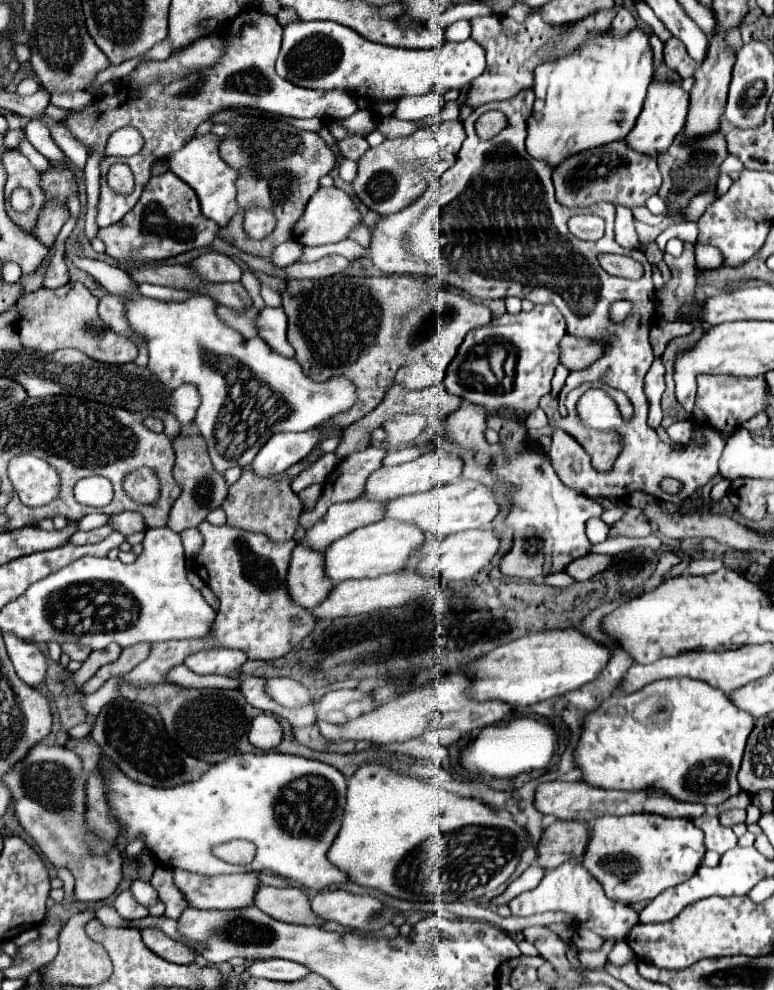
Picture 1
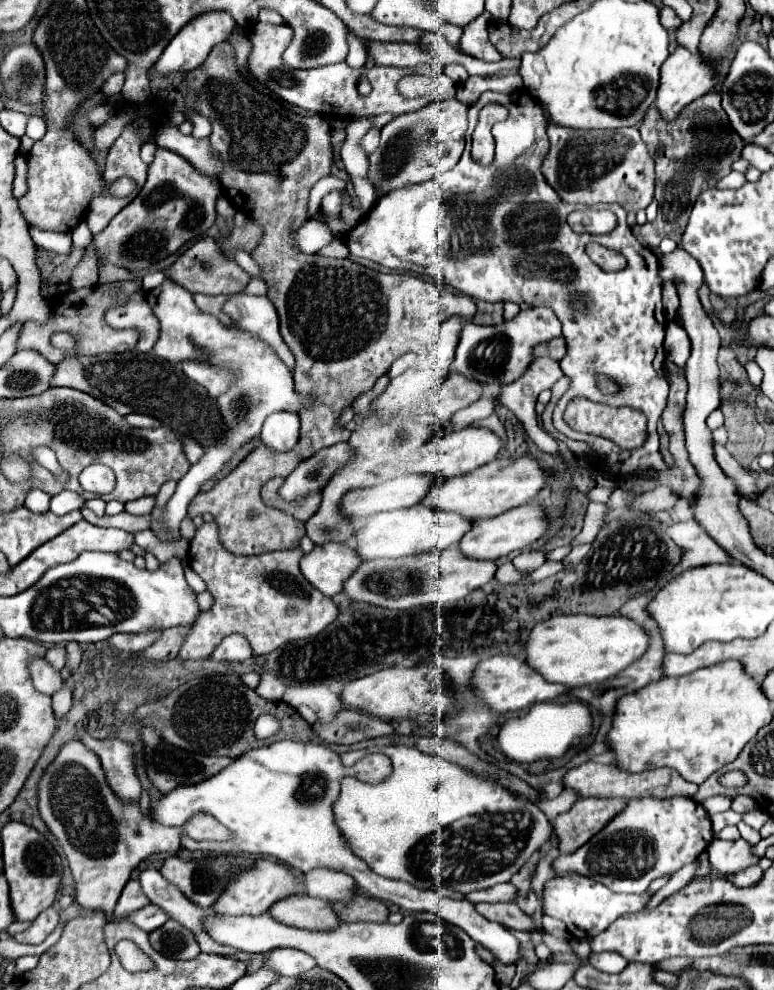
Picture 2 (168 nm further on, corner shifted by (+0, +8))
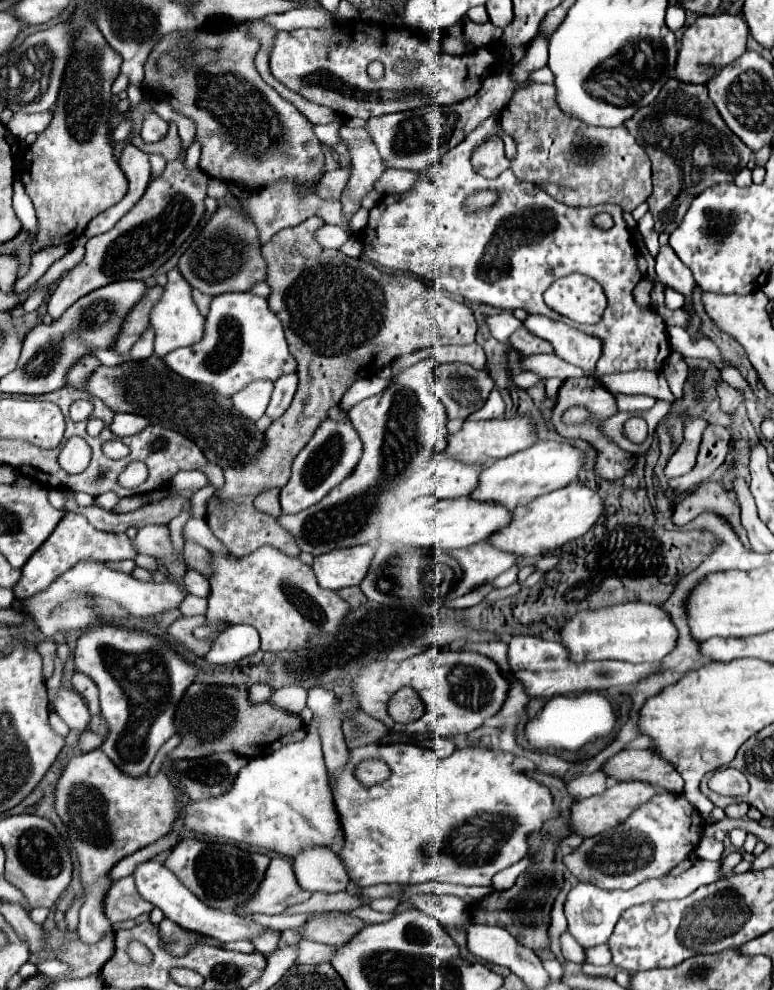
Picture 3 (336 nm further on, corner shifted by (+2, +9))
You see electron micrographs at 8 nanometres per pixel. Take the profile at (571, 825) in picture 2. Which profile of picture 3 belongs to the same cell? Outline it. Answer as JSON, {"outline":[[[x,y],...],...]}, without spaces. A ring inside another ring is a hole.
{"outline":[[[628,781],[628,783],[616,783],[614,787],[608,787],[604,793],[576,801],[570,807],[570,831],[578,833],[582,837],[594,837],[606,829],[612,829],[614,825],[622,823],[638,805],[646,803],[654,795],[654,787],[646,785],[642,781]]]}

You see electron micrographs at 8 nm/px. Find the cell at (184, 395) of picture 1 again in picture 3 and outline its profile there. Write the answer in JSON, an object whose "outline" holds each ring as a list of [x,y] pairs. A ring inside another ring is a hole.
{"outline":[[[252,293],[216,295],[206,317],[206,331],[202,341],[192,347],[176,349],[164,359],[178,375],[186,377],[188,381],[206,383],[226,397],[244,389],[250,381],[276,381],[286,373],[296,373],[296,361],[288,353],[282,323],[268,309],[266,299]]]}

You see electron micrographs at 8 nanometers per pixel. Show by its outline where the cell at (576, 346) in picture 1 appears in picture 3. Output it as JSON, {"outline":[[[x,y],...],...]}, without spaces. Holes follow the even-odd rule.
{"outline":[[[520,327],[510,337],[510,343],[512,343],[512,347],[516,347],[522,353],[554,353],[554,347],[548,341],[544,341],[540,337],[534,337],[524,327]]]}

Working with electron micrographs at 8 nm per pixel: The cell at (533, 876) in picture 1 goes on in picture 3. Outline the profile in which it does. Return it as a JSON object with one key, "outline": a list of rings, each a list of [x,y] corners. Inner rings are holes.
{"outline":[[[660,791],[650,801],[640,805],[622,825],[608,829],[606,833],[598,833],[590,839],[584,839],[578,849],[574,849],[564,857],[564,865],[582,883],[592,883],[602,889],[632,889],[646,879],[664,877],[674,865],[678,865],[690,853],[694,853],[694,849],[702,839],[702,833],[704,833],[704,819],[698,813],[698,809],[692,807],[684,795]]]}

